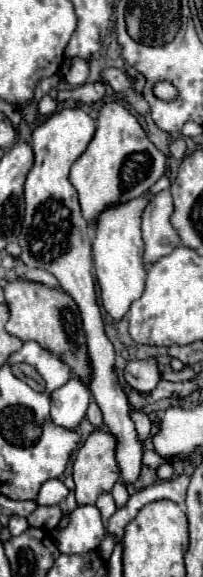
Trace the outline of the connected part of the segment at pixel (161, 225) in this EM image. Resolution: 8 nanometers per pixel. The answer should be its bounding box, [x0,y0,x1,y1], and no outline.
[142,192,180,264]

